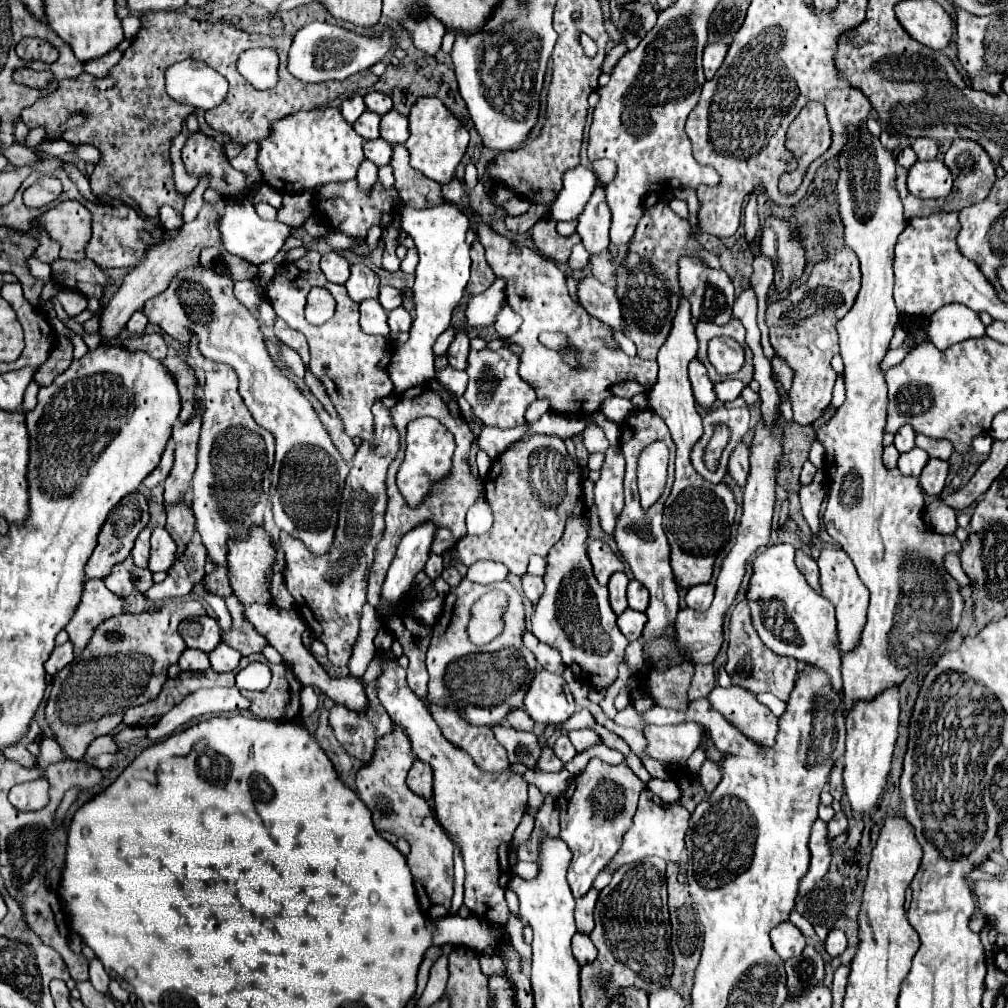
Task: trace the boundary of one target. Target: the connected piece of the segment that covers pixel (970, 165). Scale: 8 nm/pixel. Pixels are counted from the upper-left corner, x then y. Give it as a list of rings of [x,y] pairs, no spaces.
[[[957,139],[957,141],[953,141],[951,147],[949,147],[949,151],[945,153],[945,165],[947,165],[947,169],[953,175],[953,189],[951,189],[947,201],[943,201],[943,199],[931,199],[931,201],[927,201],[927,199],[925,201],[911,199],[911,193],[907,191],[906,185],[907,170],[898,167],[896,188],[899,195],[901,195],[903,205],[905,205],[905,217],[907,219],[931,215],[931,213],[935,213],[939,209],[943,209],[943,211],[961,211],[963,207],[969,207],[973,203],[979,203],[979,201],[983,201],[989,195],[989,191],[991,191],[991,187],[995,183],[995,167],[993,167],[991,157],[983,151],[981,145],[977,145],[977,143],[969,141],[969,139]]]

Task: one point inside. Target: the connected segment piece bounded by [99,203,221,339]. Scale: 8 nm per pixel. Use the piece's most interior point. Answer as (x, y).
(151, 277)

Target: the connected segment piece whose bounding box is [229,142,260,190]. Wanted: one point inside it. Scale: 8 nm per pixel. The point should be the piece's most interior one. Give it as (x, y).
(245, 161)

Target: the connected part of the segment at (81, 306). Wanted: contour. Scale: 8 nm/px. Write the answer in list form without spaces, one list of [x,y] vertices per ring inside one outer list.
[[[59,289],[57,297],[69,317],[77,317],[81,311],[87,309],[87,297],[81,297],[81,293],[73,293],[73,289]]]

